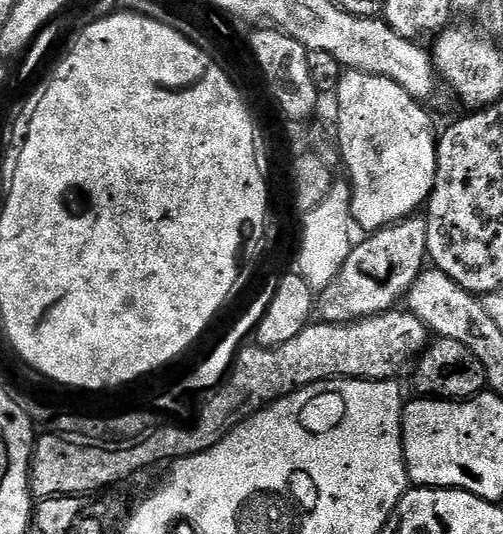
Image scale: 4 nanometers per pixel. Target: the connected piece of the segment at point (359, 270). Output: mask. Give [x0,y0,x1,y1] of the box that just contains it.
[316,216,428,322]

